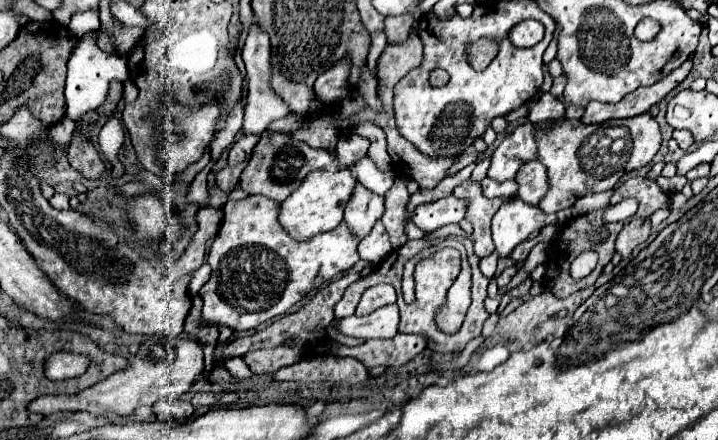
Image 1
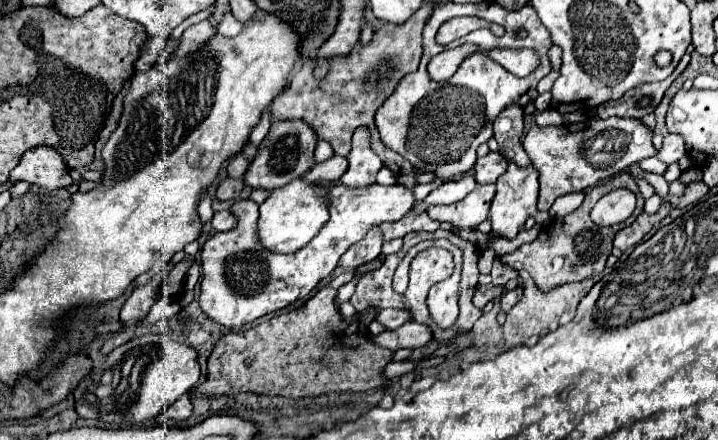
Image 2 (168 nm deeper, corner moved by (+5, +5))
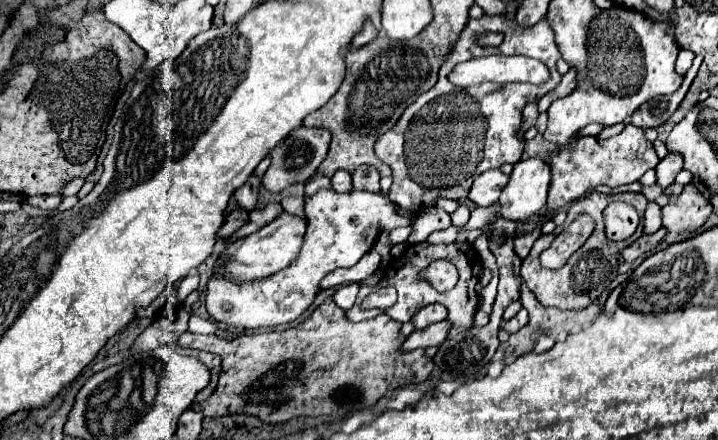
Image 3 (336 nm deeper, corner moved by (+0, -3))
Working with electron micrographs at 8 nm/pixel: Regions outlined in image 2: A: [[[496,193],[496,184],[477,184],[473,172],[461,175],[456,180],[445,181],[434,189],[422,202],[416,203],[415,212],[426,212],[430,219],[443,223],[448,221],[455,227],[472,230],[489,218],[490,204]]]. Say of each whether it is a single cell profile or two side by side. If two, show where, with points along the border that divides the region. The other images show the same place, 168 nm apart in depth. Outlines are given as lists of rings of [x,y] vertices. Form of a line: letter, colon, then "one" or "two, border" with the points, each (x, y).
A: two, border (476, 183), (475, 187), (458, 201), (449, 204), (431, 204), (425, 211)

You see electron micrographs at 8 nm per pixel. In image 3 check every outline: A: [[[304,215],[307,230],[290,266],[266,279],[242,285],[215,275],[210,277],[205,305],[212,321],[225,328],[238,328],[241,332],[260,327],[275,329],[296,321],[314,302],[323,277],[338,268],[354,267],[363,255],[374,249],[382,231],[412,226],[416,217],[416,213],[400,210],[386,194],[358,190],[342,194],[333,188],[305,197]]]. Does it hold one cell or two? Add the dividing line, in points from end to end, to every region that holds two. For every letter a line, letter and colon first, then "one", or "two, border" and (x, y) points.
A: one

